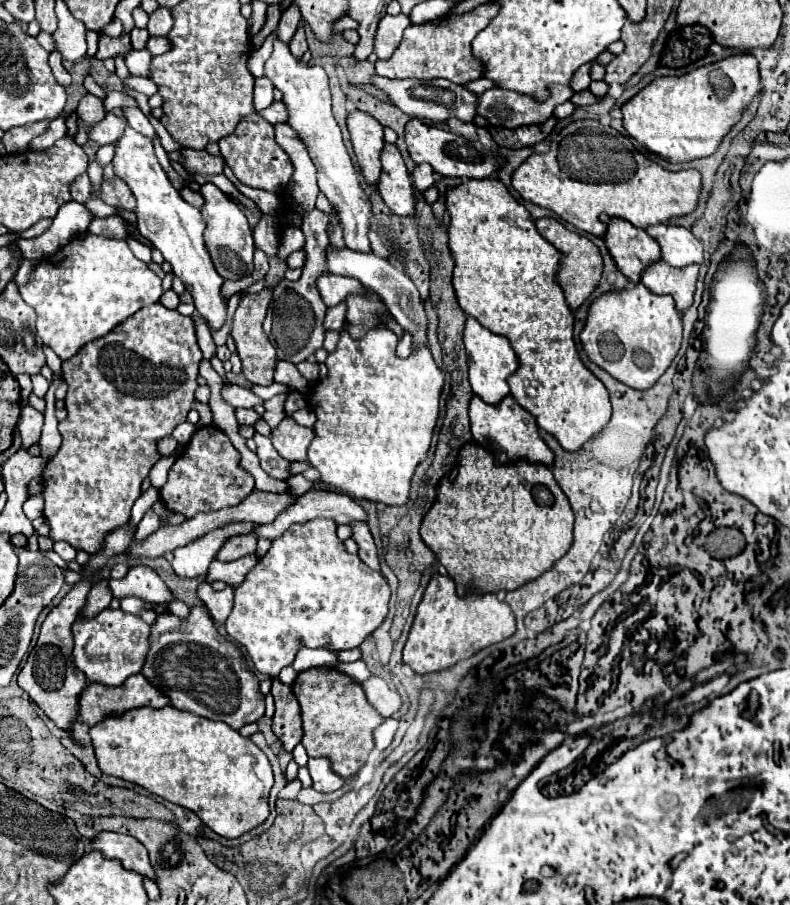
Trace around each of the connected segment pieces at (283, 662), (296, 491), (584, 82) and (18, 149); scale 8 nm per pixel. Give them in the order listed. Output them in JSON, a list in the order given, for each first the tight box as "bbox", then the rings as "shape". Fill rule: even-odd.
[{"bbox":[225,519,389,677],"shape":[[[315,519],[291,525],[283,535],[273,539],[271,549],[247,573],[243,585],[235,591],[235,605],[225,621],[225,631],[241,643],[255,669],[263,675],[277,677],[279,671],[295,661],[301,647],[345,651],[359,647],[385,621],[389,603],[389,585],[381,573],[369,569],[357,555],[345,551],[337,537],[337,523],[333,519]]]},{"bbox":[287,474,313,497],"shape":[[[302,474],[291,476],[287,483],[289,485],[289,494],[293,497],[299,497],[313,488],[313,482],[307,480]]]},{"bbox":[569,63,591,91],"shape":[[[585,63],[585,65],[581,65],[581,67],[573,73],[573,77],[571,77],[571,81],[569,81],[569,85],[571,85],[573,91],[583,91],[583,89],[589,87],[589,83],[591,83],[589,69],[591,69],[591,63]]]},{"bbox":[5,121,51,153],"shape":[[[37,121],[37,123],[31,123],[31,125],[23,125],[23,127],[15,127],[15,129],[9,129],[5,133],[5,149],[7,153],[23,153],[27,151],[29,147],[29,141],[37,135],[41,135],[47,127],[49,127],[51,121]]]}]

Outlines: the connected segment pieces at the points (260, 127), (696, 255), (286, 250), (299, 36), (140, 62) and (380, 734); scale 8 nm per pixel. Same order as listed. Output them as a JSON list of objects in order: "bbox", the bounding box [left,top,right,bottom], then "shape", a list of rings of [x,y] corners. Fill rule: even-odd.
[{"bbox":[219,113,293,193],"shape":[[[249,113],[247,117],[243,117],[231,135],[219,139],[219,147],[235,177],[249,187],[259,187],[277,193],[287,187],[293,175],[293,163],[289,155],[277,145],[273,125],[267,123],[259,113]]]},{"bbox":[657,225,703,267],"shape":[[[669,225],[667,233],[657,239],[661,245],[661,259],[671,267],[687,267],[703,263],[703,245],[685,227]]]},{"bbox":[279,227,303,259],"shape":[[[285,227],[281,235],[281,245],[279,245],[279,257],[287,259],[293,251],[303,249],[303,231],[301,229],[291,229]]]},{"bbox":[289,25,307,59],"shape":[[[299,25],[299,29],[297,29],[297,33],[293,35],[293,39],[289,41],[289,49],[291,49],[291,53],[293,53],[295,57],[299,57],[299,59],[301,59],[301,55],[307,51],[307,39],[305,39],[305,31],[303,31],[301,25]]]},{"bbox":[124,50,153,79],"shape":[[[133,50],[131,55],[127,55],[124,58],[131,75],[137,75],[137,77],[147,77],[149,79],[149,63],[151,63],[153,55],[148,50]]]},{"bbox":[375,725,395,751],"shape":[[[379,725],[377,729],[375,729],[375,745],[377,745],[377,749],[379,751],[385,751],[389,745],[391,745],[391,741],[393,741],[393,735],[395,735],[395,729],[393,729],[395,725]]]}]

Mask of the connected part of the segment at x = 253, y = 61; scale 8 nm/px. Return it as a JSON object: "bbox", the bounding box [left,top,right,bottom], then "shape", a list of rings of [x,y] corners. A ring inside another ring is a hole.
{"bbox":[247,33,275,79],"shape":[[[271,33],[271,35],[265,39],[265,43],[249,55],[247,67],[249,67],[249,71],[251,71],[251,75],[253,75],[255,79],[259,79],[259,77],[265,75],[265,61],[267,61],[269,55],[271,55],[271,37],[275,37],[275,35]]]}

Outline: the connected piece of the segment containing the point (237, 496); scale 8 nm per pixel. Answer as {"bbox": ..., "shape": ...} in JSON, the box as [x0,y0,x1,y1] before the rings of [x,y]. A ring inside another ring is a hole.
{"bbox":[161,425,255,519],"shape":[[[213,425],[197,429],[185,447],[183,455],[179,455],[169,471],[169,479],[161,489],[161,501],[169,511],[183,513],[191,519],[197,513],[215,511],[223,507],[237,505],[255,489],[255,481],[251,473],[247,473],[239,465],[239,453],[231,445],[229,437],[215,429]]]}

